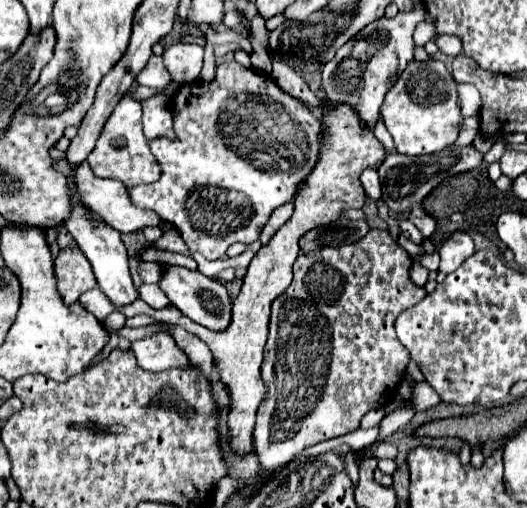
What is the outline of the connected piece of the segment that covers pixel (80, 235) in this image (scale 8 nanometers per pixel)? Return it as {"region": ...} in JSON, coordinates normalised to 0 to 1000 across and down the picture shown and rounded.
{"region":[[[129,348],[129,368],[137,376],[133,380],[137,423],[121,435],[121,447],[129,451],[129,459],[140,467],[148,486],[167,506],[167,514],[171,514],[171,522],[178,530],[186,565],[201,577],[201,585],[216,600],[247,600],[247,596],[254,596],[262,589],[262,573],[250,561],[250,549],[247,549],[247,537],[243,537],[243,498],[239,498],[239,486],[235,486],[235,478],[228,470],[228,459],[220,459],[220,451],[201,447],[190,435],[178,435],[171,427],[171,415],[163,411],[163,404],[152,392],[152,384],[144,380],[144,364],[133,356],[133,348]]]}

